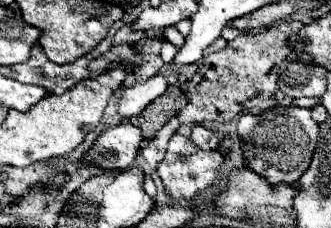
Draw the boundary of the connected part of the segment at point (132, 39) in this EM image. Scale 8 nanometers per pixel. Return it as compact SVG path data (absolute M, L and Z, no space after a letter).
M124 24L118 32L116 32L116 36L114 36L114 44L118 46L118 44L136 44L136 42L144 42L146 40L146 32L140 32L140 30L132 30L132 26L130 24Z

